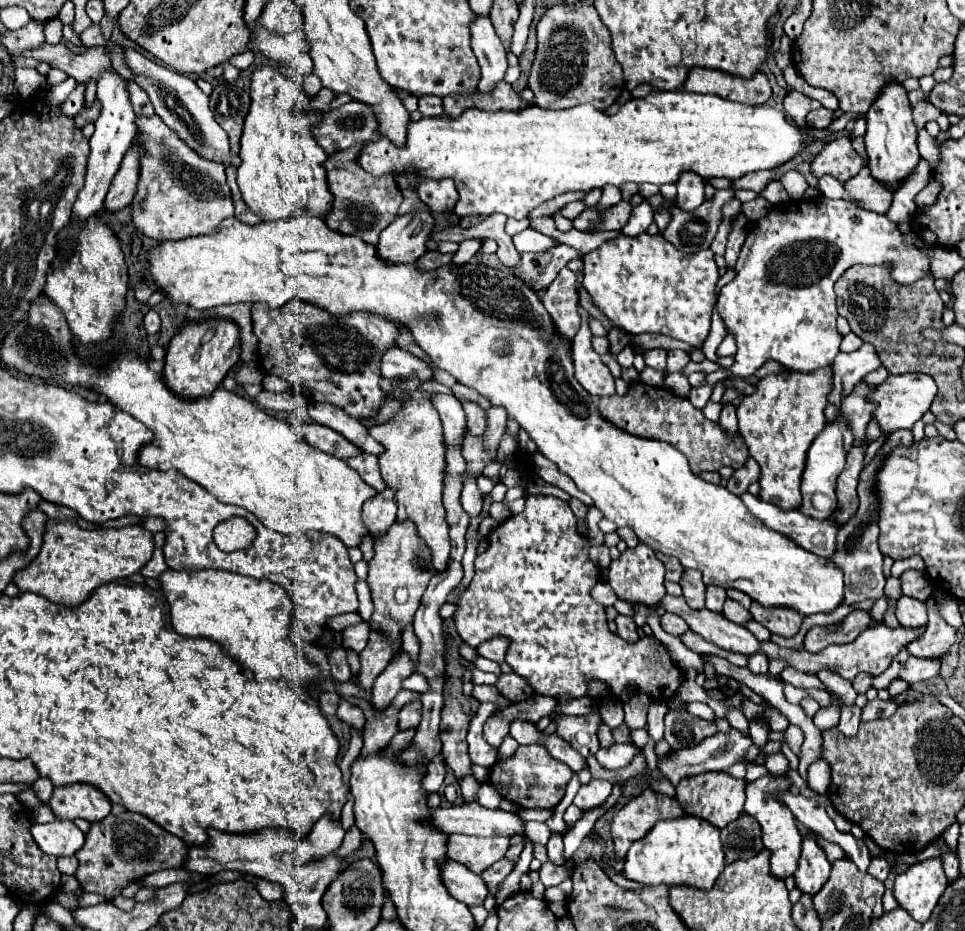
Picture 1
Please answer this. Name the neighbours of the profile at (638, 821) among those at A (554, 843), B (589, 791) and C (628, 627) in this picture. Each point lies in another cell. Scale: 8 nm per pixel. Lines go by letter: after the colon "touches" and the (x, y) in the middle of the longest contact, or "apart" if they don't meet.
A: apart
B: apart
C: apart

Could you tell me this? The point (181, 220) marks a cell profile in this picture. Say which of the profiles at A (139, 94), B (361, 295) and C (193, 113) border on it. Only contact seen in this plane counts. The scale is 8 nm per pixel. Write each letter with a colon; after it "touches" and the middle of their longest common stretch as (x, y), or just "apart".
A: touches (145, 116)
B: touches (198, 234)
C: touches (186, 142)

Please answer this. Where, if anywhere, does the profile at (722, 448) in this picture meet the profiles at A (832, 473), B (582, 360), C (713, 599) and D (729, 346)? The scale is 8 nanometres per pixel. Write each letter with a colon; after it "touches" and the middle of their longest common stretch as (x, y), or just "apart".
A: apart
B: touches (605, 395)
C: apart
D: apart

